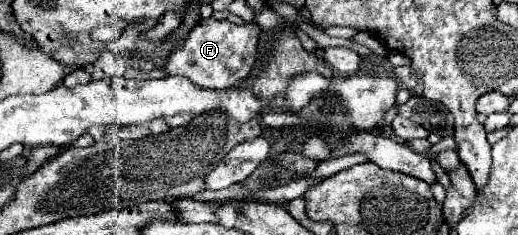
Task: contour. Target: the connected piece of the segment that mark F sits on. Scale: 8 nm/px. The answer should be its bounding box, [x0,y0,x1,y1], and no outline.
[166,20,260,90]

